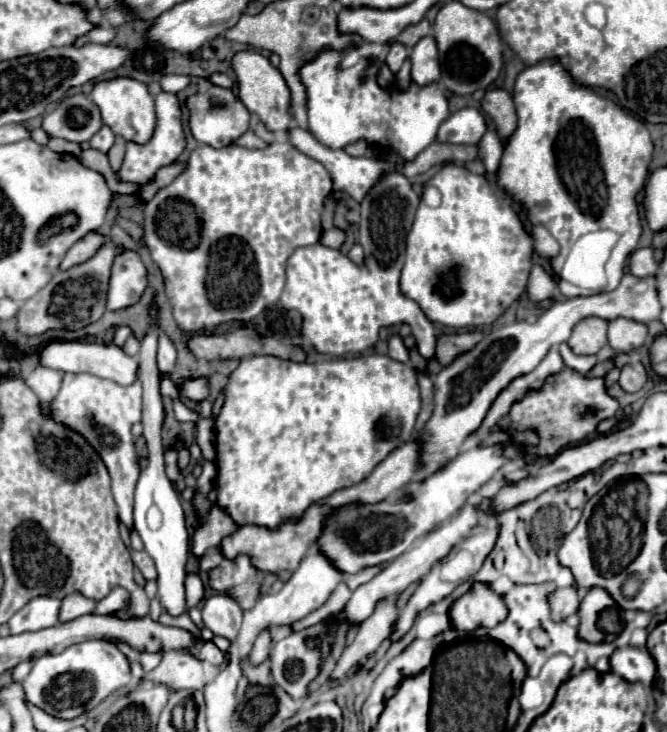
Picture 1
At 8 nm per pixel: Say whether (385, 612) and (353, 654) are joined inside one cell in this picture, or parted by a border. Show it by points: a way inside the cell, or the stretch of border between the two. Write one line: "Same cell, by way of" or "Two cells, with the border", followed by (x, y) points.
Same cell, by way of (373, 635)

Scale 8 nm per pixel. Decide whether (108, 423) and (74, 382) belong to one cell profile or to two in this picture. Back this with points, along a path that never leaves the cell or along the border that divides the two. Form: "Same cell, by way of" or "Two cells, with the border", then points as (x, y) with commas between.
Same cell, by way of (101, 396)

